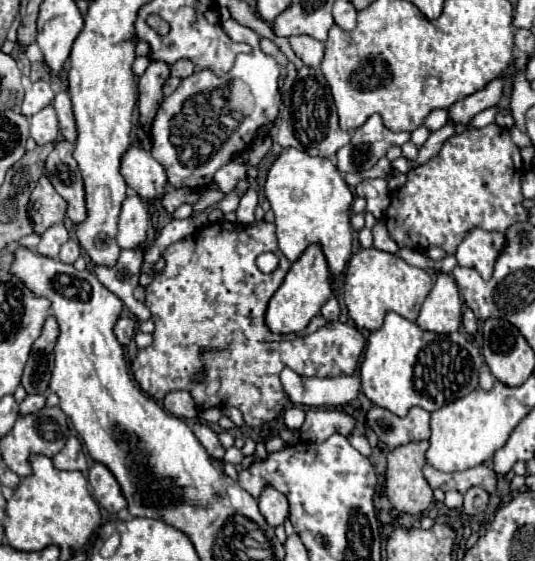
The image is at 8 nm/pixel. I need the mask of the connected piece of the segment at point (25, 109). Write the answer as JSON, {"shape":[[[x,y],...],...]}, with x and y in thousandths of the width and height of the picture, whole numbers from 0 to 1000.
{"shape":[[[67,144],[60,148],[60,155],[49,162],[45,180],[41,180],[41,201],[49,209],[60,209],[67,198],[75,198],[79,191],[93,187],[101,176],[101,159],[93,148],[86,144]]]}

